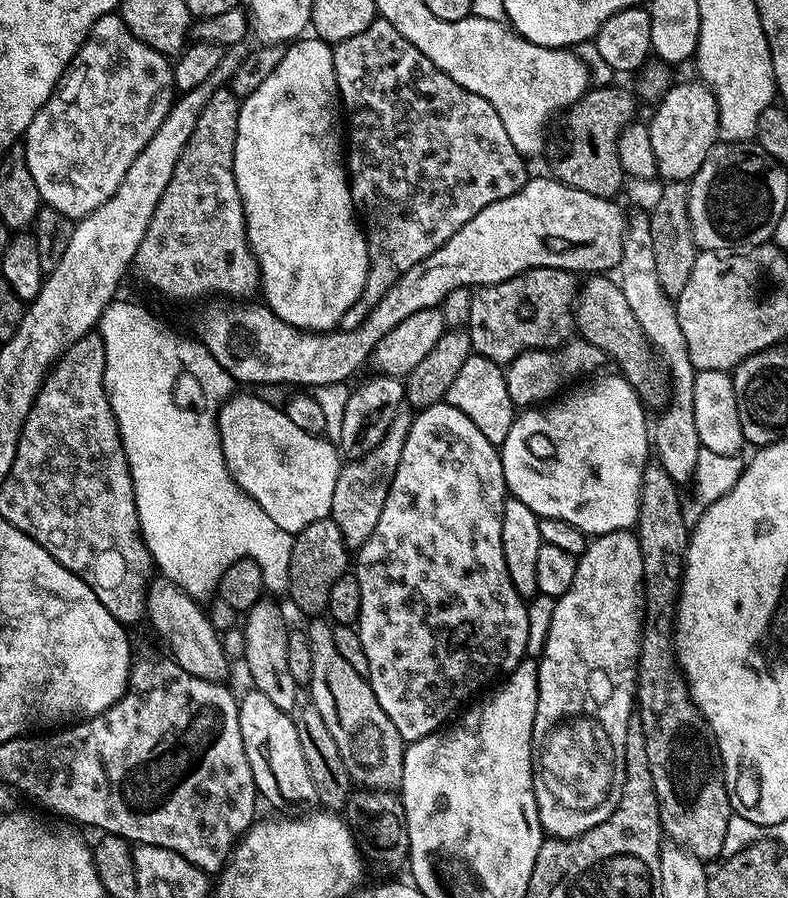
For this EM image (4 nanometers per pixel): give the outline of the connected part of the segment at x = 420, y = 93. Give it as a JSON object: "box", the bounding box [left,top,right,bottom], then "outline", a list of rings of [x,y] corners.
{"box":[332,18,530,330],"outline":[[[377,18],[370,26],[366,26],[366,30],[362,30],[362,34],[354,34],[354,38],[346,38],[335,44],[332,57],[334,58],[336,89],[340,91],[342,112],[346,117],[346,167],[352,186],[352,203],[356,205],[364,235],[368,238],[366,286],[358,302],[354,302],[354,306],[350,306],[346,314],[342,314],[339,322],[341,329],[354,330],[364,321],[366,314],[374,310],[374,306],[378,306],[378,300],[382,298],[382,294],[386,294],[386,290],[390,290],[390,286],[394,286],[397,278],[406,274],[406,270],[410,270],[410,266],[422,263],[430,254],[434,254],[434,250],[438,250],[438,246],[454,238],[454,234],[458,234],[458,230],[462,230],[462,226],[466,226],[466,222],[470,222],[470,218],[474,218],[478,210],[490,206],[490,202],[510,198],[510,194],[522,190],[522,186],[530,179],[530,172],[524,165],[527,164],[525,157],[521,156],[518,150],[514,150],[514,142],[510,142],[510,134],[506,134],[506,126],[502,126],[502,118],[498,118],[498,110],[494,110],[494,106],[490,106],[486,98],[458,86],[454,78],[438,70],[438,66],[434,66],[434,62],[430,62],[430,58],[426,58],[426,54],[422,54],[418,46],[406,42],[406,38],[402,38],[402,34],[398,34],[398,30],[390,26],[390,22]]]}

